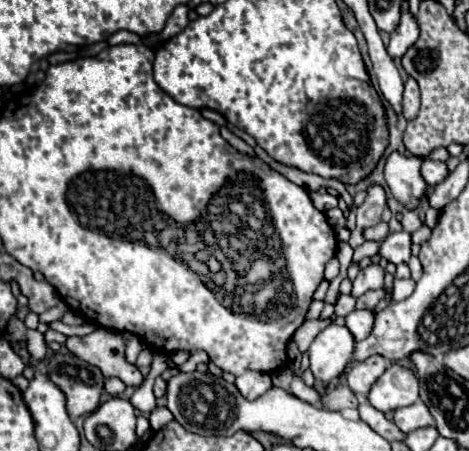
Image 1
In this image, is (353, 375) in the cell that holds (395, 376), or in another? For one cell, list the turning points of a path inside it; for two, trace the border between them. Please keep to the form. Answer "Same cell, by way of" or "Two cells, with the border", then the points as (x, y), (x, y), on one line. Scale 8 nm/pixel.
Two cells, with the border (365, 398), (366, 396), (368, 396), (368, 390), (371, 390), (373, 383), (377, 381), (377, 379), (390, 367), (391, 364)

